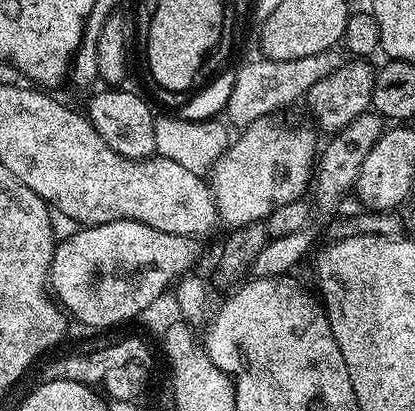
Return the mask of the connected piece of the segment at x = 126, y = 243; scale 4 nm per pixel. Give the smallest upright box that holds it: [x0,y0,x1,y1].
[49,220,199,328]

